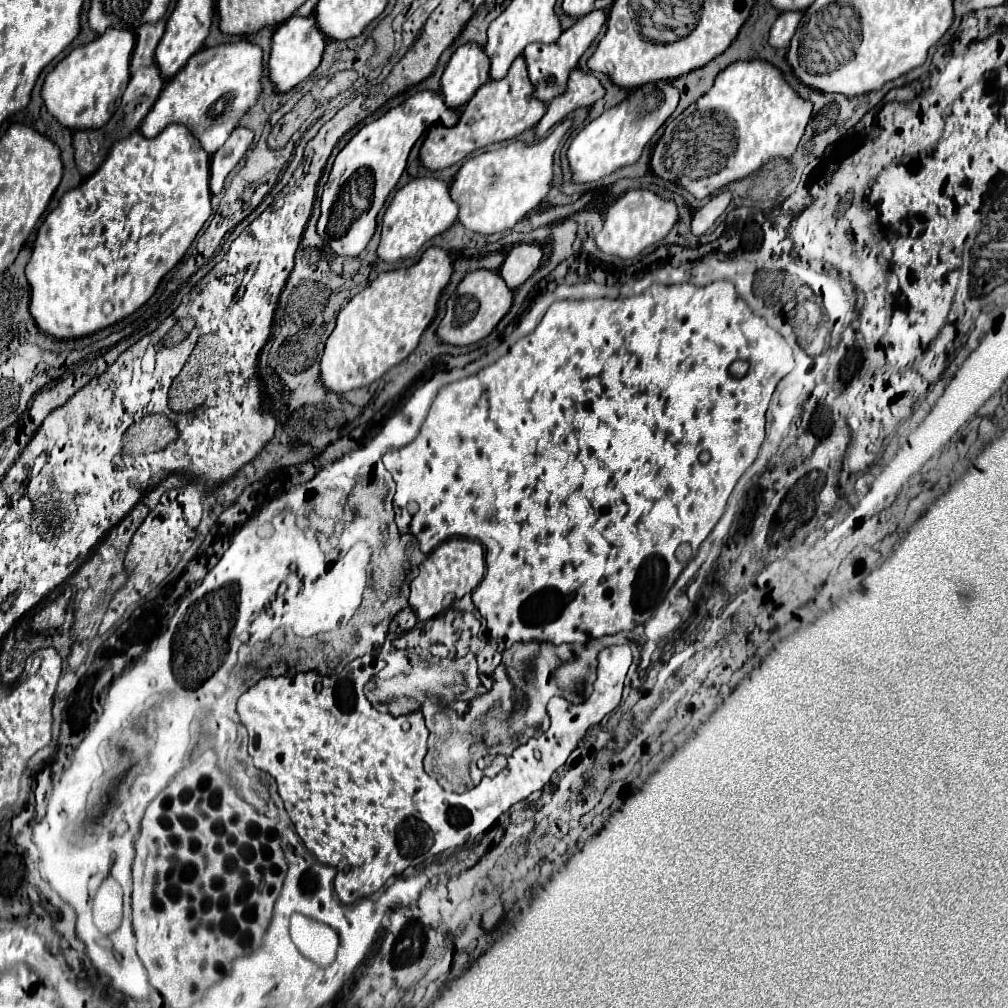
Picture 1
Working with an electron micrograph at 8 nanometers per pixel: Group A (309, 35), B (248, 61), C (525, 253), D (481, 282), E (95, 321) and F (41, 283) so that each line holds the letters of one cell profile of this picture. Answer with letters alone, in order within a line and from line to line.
A
B
C
D
E F

